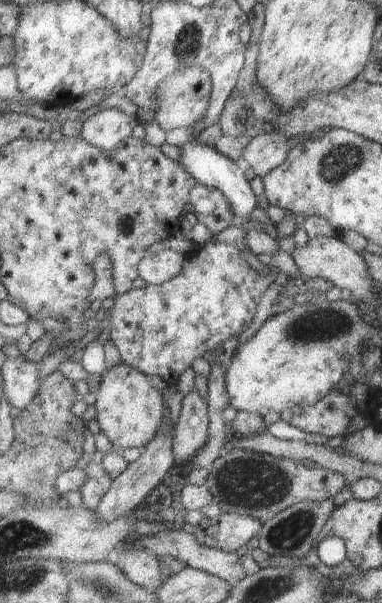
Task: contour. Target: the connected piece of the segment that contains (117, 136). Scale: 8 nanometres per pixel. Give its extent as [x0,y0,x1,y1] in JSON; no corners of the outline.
[81,108,138,150]

